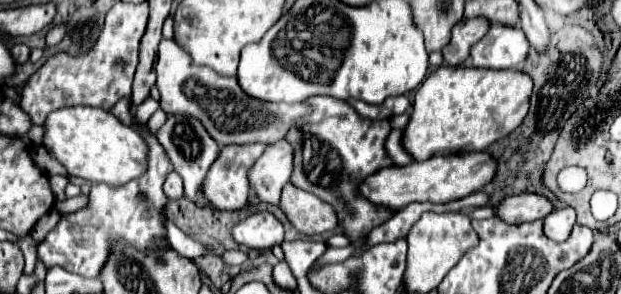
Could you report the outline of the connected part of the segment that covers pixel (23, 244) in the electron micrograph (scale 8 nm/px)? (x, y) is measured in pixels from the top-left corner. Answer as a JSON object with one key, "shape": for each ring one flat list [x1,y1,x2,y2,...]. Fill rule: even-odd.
{"shape":[[24,235,24,237,18,237,18,247,22,249,24,259,26,259,24,271,26,273,34,271,34,265,36,265,36,241,30,235]]}

